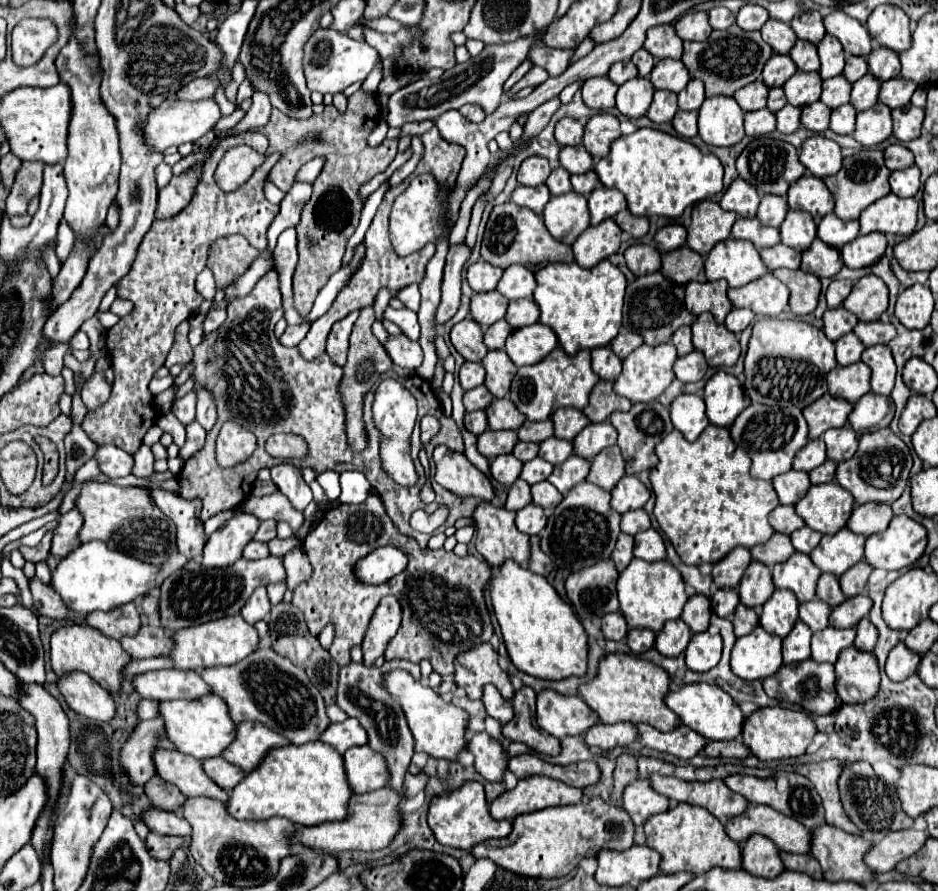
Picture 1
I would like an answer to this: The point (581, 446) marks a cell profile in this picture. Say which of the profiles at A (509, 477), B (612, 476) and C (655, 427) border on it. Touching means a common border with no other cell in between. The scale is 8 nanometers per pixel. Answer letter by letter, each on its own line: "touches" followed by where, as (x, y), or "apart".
A: apart
B: touches (602, 449)
C: touches (616, 430)

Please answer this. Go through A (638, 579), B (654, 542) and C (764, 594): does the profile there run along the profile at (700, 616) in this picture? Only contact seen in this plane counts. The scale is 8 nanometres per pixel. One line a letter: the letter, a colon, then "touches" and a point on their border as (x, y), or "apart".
A: touches (683, 607)
B: apart
C: apart

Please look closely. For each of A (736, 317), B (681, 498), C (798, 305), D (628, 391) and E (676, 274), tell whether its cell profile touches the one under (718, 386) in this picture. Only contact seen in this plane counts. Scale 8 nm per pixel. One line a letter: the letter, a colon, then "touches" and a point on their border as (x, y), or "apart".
A: apart
B: touches (718, 426)
C: apart
D: apart
E: apart

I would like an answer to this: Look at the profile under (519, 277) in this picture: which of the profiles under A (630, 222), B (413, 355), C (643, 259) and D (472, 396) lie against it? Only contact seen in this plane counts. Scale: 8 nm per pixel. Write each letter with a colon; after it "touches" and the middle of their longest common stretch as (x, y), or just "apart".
A: apart
B: apart
C: apart
D: apart

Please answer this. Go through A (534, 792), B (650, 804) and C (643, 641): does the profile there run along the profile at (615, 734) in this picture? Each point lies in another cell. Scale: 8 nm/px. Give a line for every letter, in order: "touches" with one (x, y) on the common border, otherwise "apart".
A: apart
B: apart
C: apart

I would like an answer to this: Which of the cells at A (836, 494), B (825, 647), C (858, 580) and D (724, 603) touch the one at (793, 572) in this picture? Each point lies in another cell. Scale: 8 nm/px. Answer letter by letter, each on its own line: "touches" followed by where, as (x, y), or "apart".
A: apart
B: apart
C: apart
D: apart

